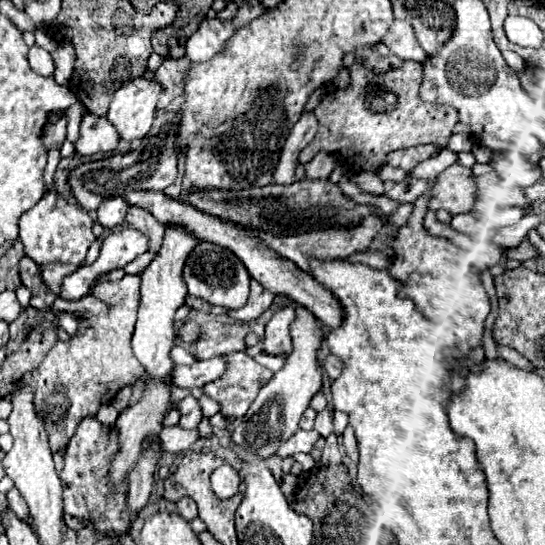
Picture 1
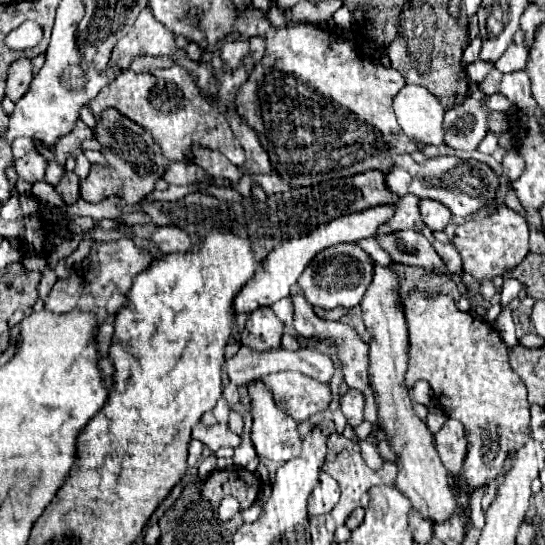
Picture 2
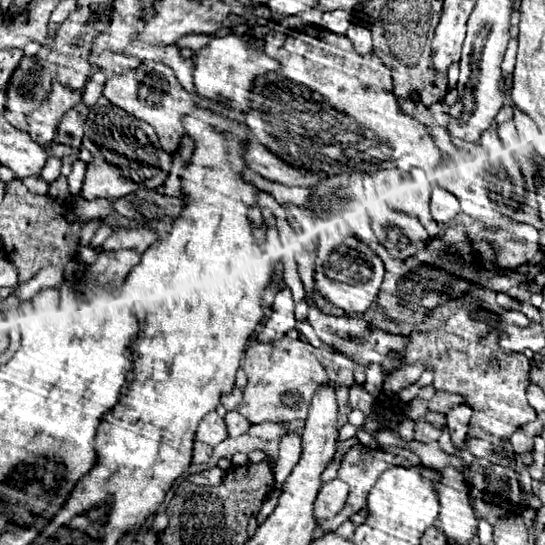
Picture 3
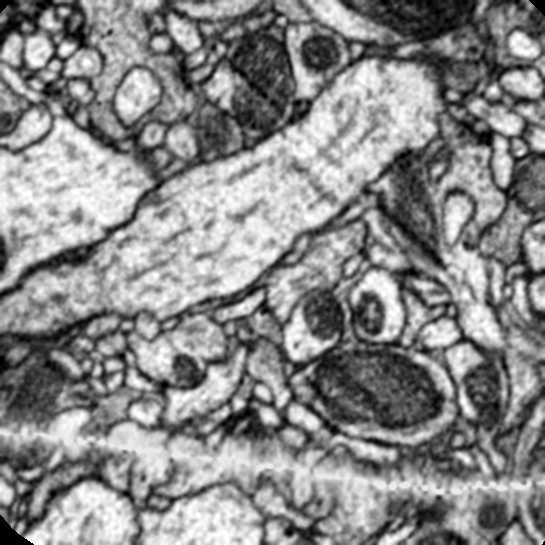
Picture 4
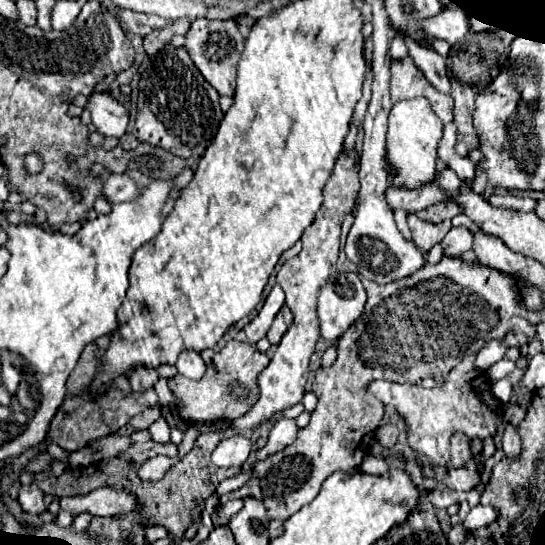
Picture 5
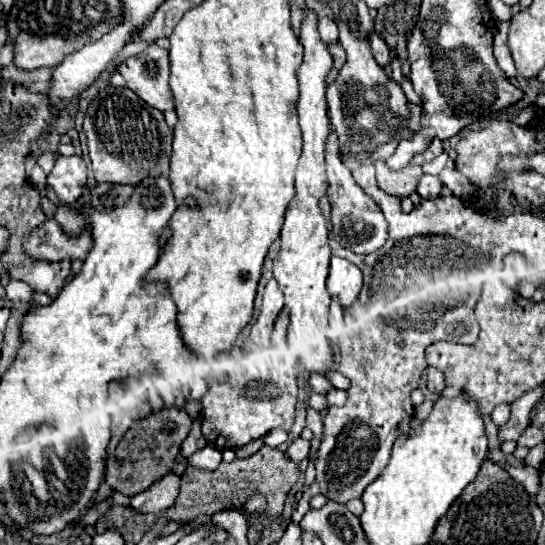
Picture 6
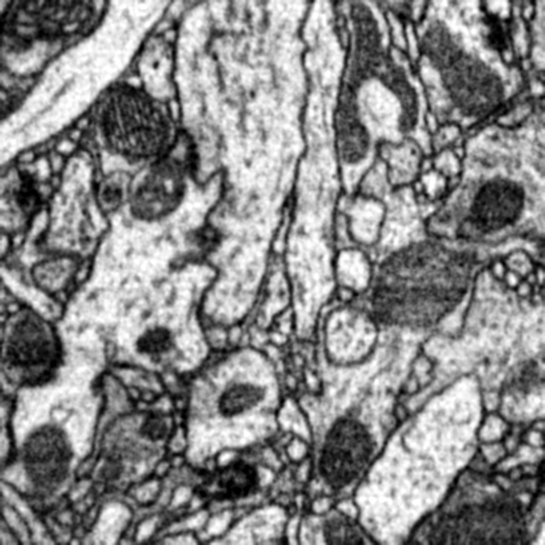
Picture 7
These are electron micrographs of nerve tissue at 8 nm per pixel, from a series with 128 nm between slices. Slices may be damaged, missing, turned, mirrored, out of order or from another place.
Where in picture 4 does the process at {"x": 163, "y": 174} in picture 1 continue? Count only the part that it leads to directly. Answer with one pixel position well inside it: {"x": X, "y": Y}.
{"x": 480, "y": 380}

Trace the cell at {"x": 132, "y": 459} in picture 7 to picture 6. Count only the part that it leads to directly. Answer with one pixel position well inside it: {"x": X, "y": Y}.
{"x": 148, "y": 453}

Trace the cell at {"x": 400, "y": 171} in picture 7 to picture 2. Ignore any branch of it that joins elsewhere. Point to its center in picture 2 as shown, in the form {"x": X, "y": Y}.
{"x": 407, "y": 216}

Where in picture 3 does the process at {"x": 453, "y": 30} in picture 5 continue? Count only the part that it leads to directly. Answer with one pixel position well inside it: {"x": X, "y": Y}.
{"x": 297, "y": 0}

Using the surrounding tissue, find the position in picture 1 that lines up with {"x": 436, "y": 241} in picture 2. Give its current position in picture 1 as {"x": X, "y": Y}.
{"x": 110, "y": 236}

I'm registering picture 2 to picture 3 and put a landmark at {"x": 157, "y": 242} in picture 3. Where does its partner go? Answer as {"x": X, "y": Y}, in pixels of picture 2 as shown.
{"x": 165, "y": 239}

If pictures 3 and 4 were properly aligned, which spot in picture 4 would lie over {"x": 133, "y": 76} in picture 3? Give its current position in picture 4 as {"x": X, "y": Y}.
{"x": 310, "y": 37}

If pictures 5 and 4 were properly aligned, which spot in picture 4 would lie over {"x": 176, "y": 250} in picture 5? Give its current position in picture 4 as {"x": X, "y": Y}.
{"x": 191, "y": 207}

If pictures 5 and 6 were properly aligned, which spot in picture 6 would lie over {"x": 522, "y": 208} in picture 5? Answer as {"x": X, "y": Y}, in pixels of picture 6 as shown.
{"x": 487, "y": 142}

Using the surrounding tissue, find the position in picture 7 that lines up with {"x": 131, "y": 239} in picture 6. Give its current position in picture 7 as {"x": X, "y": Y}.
{"x": 138, "y": 237}

